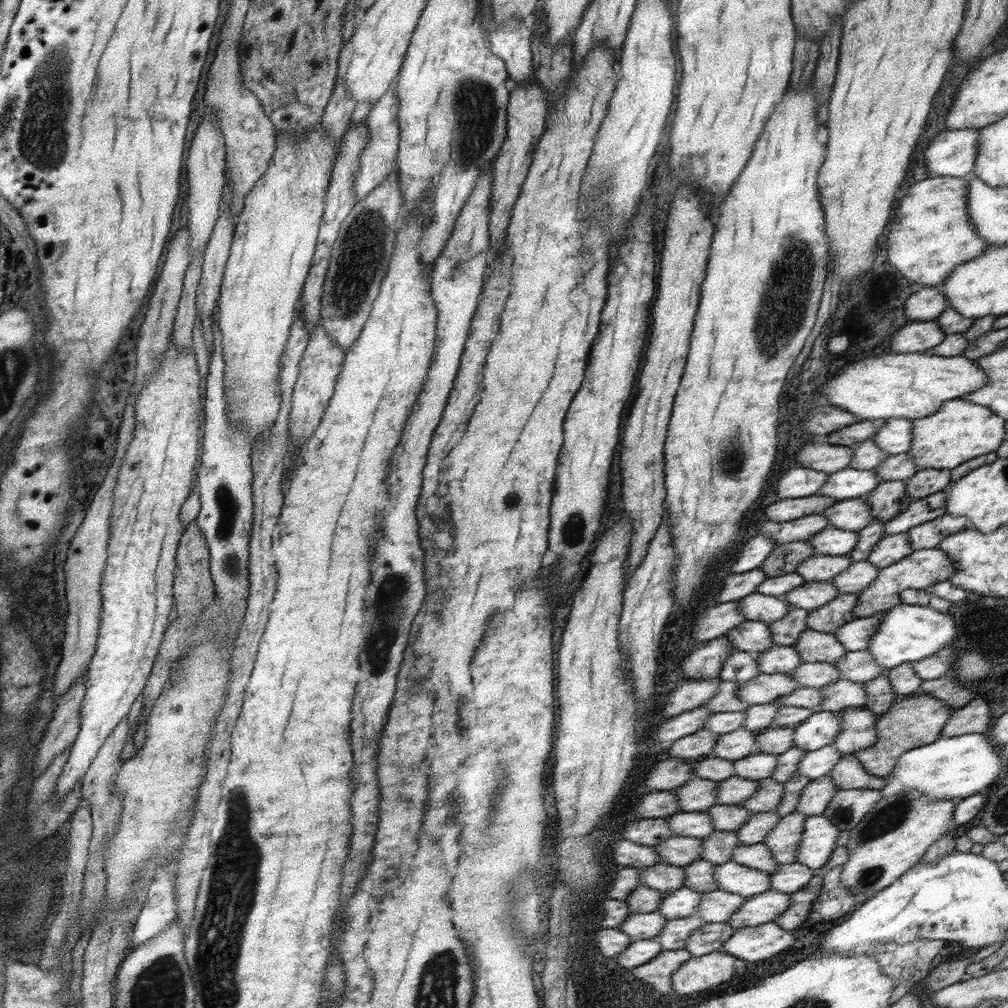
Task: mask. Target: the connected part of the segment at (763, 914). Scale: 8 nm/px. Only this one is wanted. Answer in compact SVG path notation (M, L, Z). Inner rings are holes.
M775 890L745 898L744 905L732 914L728 924L735 929L772 922L791 904L790 895Z

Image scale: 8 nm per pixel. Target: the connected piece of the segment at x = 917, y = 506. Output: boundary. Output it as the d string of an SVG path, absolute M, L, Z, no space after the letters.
M948 489L936 492L936 494L929 494L920 500L914 499L914 502L902 514L898 514L884 523L884 534L907 533L916 526L946 514L946 507L944 507L946 496L948 496Z

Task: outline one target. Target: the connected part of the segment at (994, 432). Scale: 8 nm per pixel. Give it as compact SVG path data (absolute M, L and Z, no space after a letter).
M968 399L948 400L936 414L910 421L913 425L912 446L906 453L912 455L920 469L952 470L962 462L995 452L1004 442L1006 421L990 408L970 403Z

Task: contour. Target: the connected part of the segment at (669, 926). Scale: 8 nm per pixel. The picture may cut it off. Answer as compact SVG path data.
M698 914L688 916L688 918L666 920L664 930L658 934L655 940L662 945L662 950L685 949L686 942L694 934L694 930L698 930L706 923Z

